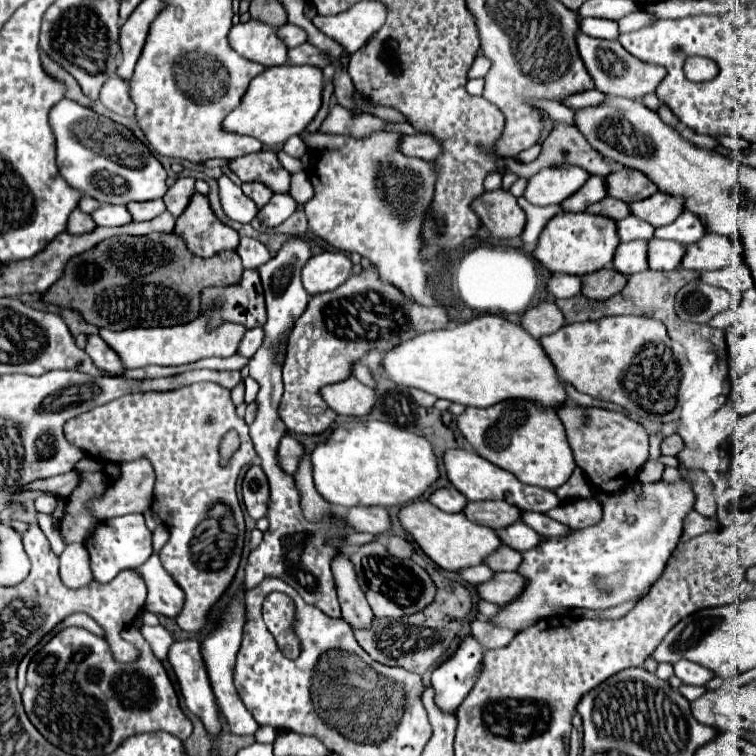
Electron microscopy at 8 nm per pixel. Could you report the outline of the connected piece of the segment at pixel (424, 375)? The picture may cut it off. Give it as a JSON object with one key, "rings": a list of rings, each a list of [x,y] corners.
{"rings":[[[480,315],[456,327],[452,325],[446,329],[416,335],[414,339],[408,339],[408,343],[400,343],[392,351],[384,353],[382,371],[384,375],[388,375],[390,381],[398,385],[422,389],[426,393],[436,395],[438,399],[448,399],[472,407],[490,407],[504,399],[530,399],[538,401],[540,405],[544,403],[546,407],[554,407],[556,403],[564,403],[568,399],[564,383],[556,377],[554,365],[542,351],[540,343],[530,337],[520,325],[502,319],[500,315]]]}

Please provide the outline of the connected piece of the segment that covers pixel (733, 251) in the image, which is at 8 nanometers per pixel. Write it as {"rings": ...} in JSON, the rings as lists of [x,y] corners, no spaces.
{"rings":[[[706,233],[706,239],[686,247],[682,267],[692,271],[722,269],[732,261],[742,261],[742,245],[730,237]]]}

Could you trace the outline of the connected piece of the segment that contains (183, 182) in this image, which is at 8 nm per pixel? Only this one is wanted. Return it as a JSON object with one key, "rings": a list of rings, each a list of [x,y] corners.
{"rings":[[[178,177],[176,183],[162,197],[164,203],[166,203],[166,211],[170,211],[174,217],[180,217],[180,213],[188,205],[192,193],[194,193],[194,179],[190,179],[190,177]]]}

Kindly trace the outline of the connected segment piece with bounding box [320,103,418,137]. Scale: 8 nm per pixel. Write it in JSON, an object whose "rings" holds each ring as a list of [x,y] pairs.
{"rings":[[[338,103],[330,109],[320,129],[326,133],[338,133],[338,135],[350,135],[350,137],[366,137],[378,129],[392,129],[404,135],[418,133],[410,123],[388,123],[368,113],[348,113],[348,109],[344,109]]]}

